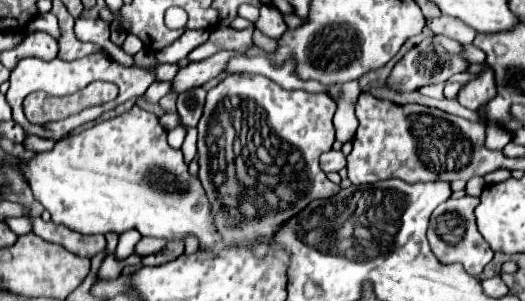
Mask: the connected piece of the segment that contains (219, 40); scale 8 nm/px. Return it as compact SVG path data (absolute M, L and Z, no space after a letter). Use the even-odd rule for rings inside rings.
M215 26L211 30L211 36L205 44L197 46L187 58L191 62L197 62L197 60L205 60L221 50L247 50L249 46L253 46L251 42L251 28L245 28L245 30L233 30L233 28L227 28L227 26Z

